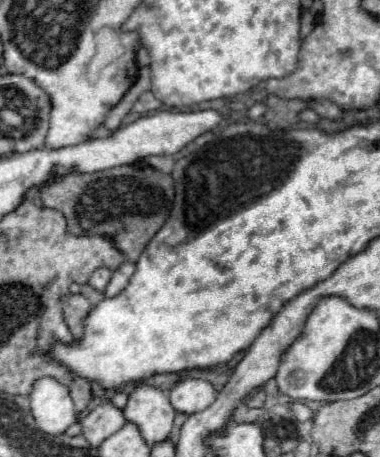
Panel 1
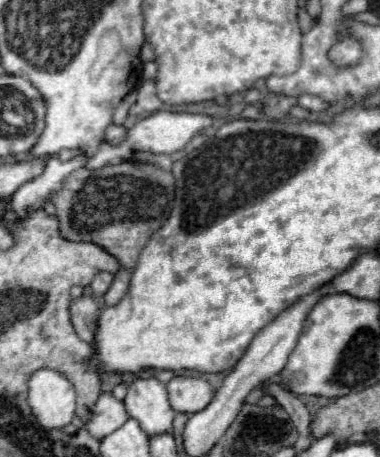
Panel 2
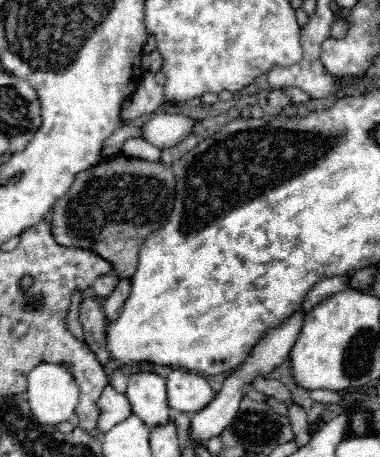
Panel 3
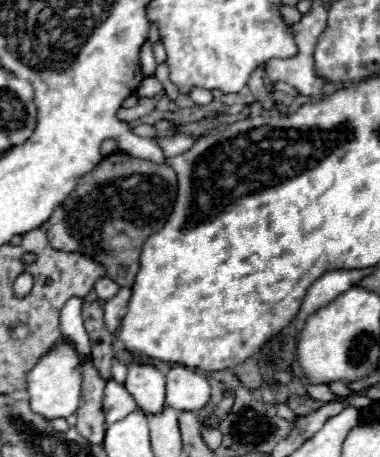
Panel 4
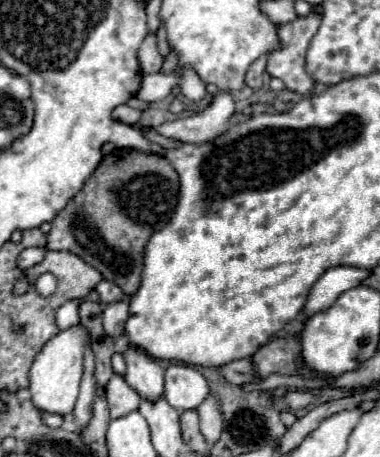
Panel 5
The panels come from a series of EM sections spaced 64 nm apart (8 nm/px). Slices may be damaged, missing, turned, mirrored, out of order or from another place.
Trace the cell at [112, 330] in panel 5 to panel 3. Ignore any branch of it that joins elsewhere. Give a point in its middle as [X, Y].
[113, 305]

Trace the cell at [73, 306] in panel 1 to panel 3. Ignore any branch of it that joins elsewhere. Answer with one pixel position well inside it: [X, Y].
[94, 321]

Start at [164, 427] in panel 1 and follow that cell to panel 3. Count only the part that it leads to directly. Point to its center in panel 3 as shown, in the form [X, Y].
[147, 392]

